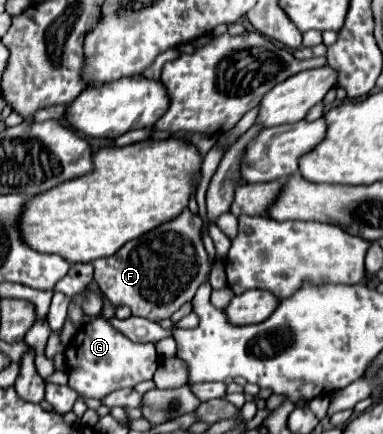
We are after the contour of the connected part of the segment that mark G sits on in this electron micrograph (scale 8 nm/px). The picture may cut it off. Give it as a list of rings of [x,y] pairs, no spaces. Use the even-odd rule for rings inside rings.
[[[98,318],[90,324],[84,324],[66,352],[68,364],[68,386],[80,394],[80,398],[98,398],[102,400],[114,390],[134,388],[142,380],[152,380],[158,368],[158,354],[154,344],[136,344],[114,330],[104,318]]]

